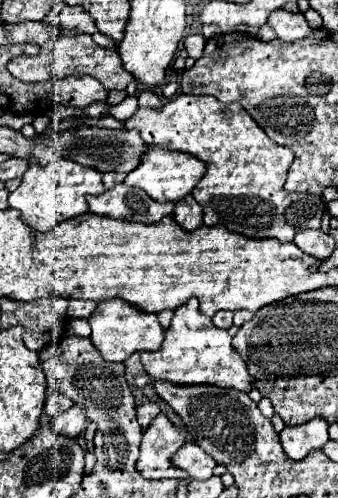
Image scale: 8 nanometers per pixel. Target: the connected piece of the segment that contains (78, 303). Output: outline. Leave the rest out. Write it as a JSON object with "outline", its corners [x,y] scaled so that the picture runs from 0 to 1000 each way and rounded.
{"outline":[[[195,600],[201,604],[201,637],[266,637],[284,620],[284,608],[249,600]]]}

